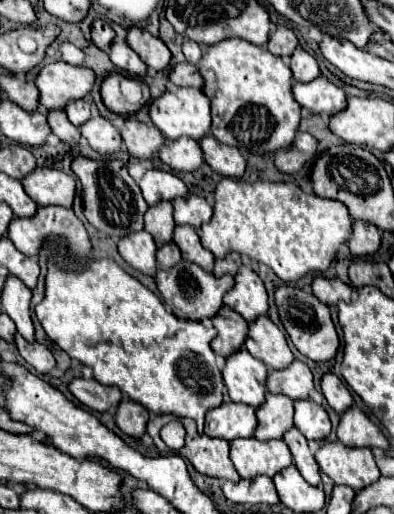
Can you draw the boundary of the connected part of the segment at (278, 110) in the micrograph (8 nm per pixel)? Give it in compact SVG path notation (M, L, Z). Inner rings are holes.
M227 38L217 46L209 46L197 68L205 80L203 92L211 100L211 116L213 116L211 134L219 142L239 148L245 156L249 154L263 156L263 154L289 148L293 144L299 122L301 122L301 106L295 102L291 94L293 72L281 58L271 56L269 50L263 46L255 46L239 38Z

